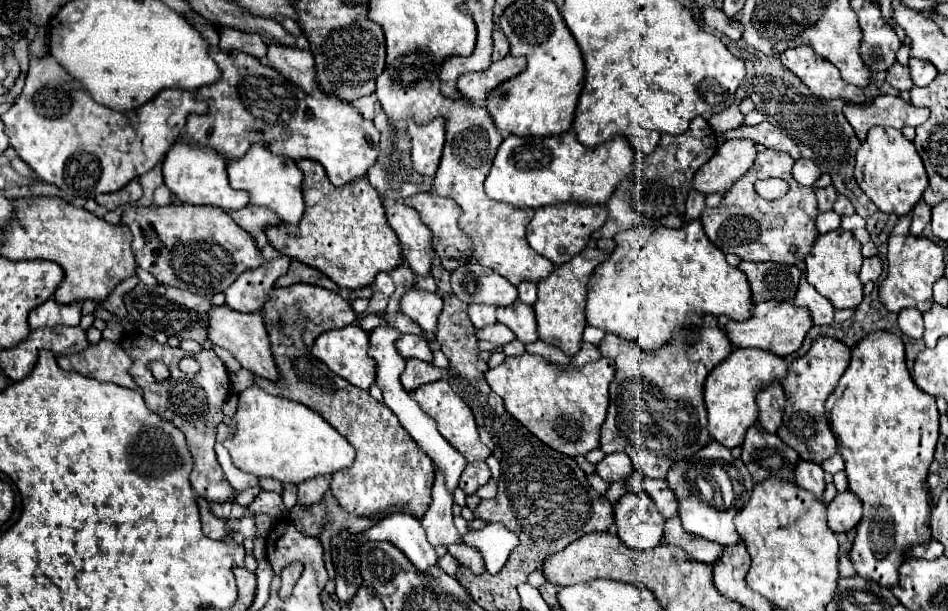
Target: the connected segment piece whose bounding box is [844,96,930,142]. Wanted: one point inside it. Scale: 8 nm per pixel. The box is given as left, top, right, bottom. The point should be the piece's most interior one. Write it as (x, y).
(892, 111)

